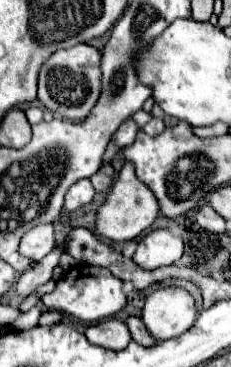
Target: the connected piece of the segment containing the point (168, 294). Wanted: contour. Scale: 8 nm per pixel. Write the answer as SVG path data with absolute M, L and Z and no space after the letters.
M161 288L145 298L141 318L149 334L157 342L163 342L187 332L197 318L197 310L187 290Z

